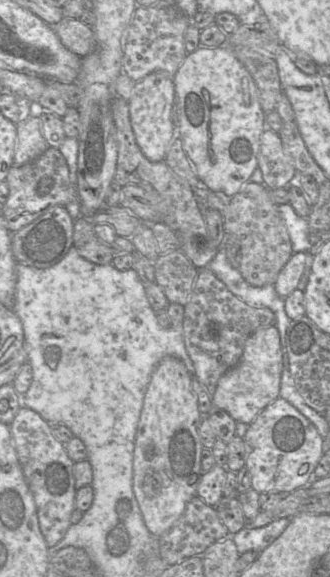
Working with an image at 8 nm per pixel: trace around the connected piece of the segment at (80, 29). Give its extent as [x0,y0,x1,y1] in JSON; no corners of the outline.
[54,17,96,58]

